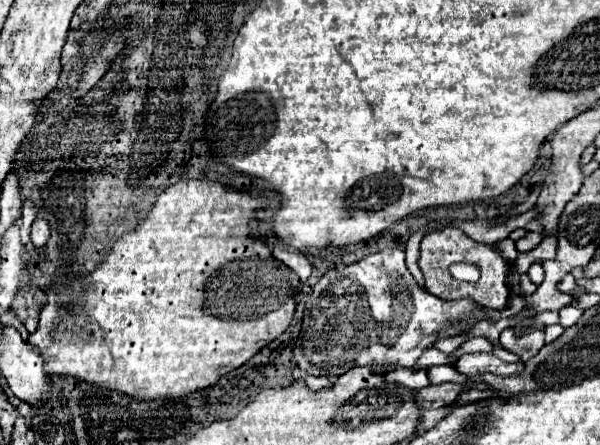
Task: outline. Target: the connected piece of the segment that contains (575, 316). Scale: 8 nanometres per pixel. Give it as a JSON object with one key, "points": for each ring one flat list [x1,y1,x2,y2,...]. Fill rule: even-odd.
{"points":[[567,306,567,308,563,308,561,312,559,312,559,324,563,326,563,328,569,328,569,326,573,326,573,324,577,324,577,320,583,316,583,310,579,310,579,308,575,308,575,306]]}

